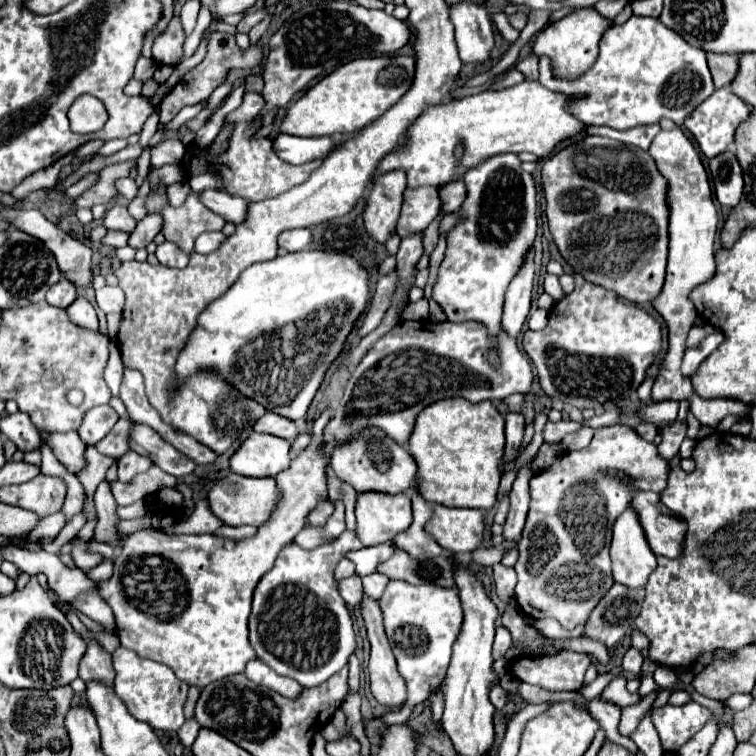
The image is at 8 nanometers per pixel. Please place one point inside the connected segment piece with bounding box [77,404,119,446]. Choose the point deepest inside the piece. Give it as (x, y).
(97, 424)

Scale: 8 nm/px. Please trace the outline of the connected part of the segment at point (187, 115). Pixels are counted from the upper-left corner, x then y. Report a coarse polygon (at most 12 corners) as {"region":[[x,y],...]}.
{"region":[[207,100],[184,107],[165,125],[169,130],[179,129],[196,117],[207,106]]}

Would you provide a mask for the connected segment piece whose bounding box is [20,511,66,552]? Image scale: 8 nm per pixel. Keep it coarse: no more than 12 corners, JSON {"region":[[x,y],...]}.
{"region":[[61,511],[44,517],[20,547],[41,550],[37,539],[56,538],[65,524]]}

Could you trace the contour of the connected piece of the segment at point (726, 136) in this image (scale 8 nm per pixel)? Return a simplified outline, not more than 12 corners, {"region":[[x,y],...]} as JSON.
{"region":[[727,86],[699,104],[685,128],[707,158],[727,150],[751,116]]}

